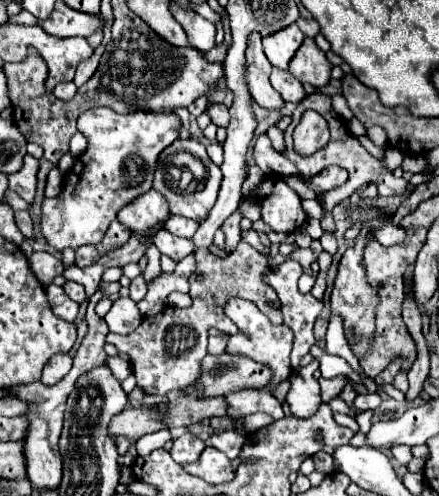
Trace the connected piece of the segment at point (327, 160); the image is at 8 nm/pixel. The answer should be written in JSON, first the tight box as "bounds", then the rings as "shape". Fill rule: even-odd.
{"bounds":[283,93,407,211],"shape":[[[313,93],[313,95],[309,95],[305,101],[301,101],[301,103],[297,105],[297,109],[295,109],[295,113],[293,113],[293,121],[291,121],[291,125],[287,127],[287,131],[285,131],[285,145],[287,145],[287,149],[285,149],[283,155],[285,155],[287,159],[291,159],[291,161],[297,165],[297,169],[301,171],[303,177],[313,177],[313,175],[321,173],[321,171],[323,171],[325,167],[329,167],[329,165],[339,165],[339,167],[343,167],[343,169],[349,171],[349,181],[347,181],[341,189],[333,189],[333,191],[327,191],[327,193],[325,193],[323,205],[325,205],[325,209],[329,209],[329,211],[331,211],[335,205],[339,205],[343,199],[351,197],[359,187],[369,185],[369,183],[375,183],[379,195],[383,195],[383,197],[393,197],[393,195],[405,195],[405,193],[407,193],[407,191],[405,191],[407,181],[405,181],[405,179],[395,179],[391,171],[387,171],[375,157],[371,157],[371,155],[367,153],[367,149],[359,143],[357,137],[349,135],[345,121],[333,111],[333,107],[331,107],[331,97],[329,97],[329,95]],[[307,109],[313,109],[313,111],[317,111],[319,115],[323,115],[323,117],[327,119],[329,129],[331,129],[331,139],[329,139],[329,143],[327,143],[321,151],[313,153],[311,157],[301,157],[301,155],[293,149],[293,129],[295,129],[297,123],[301,121],[301,113],[305,113]]]}

